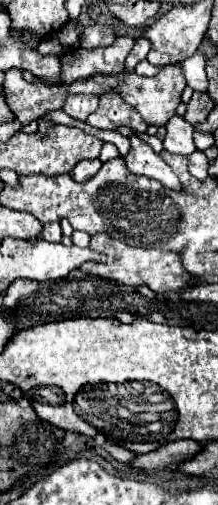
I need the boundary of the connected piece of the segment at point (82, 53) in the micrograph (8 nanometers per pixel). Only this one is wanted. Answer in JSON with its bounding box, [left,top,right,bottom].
[61,38,135,84]

